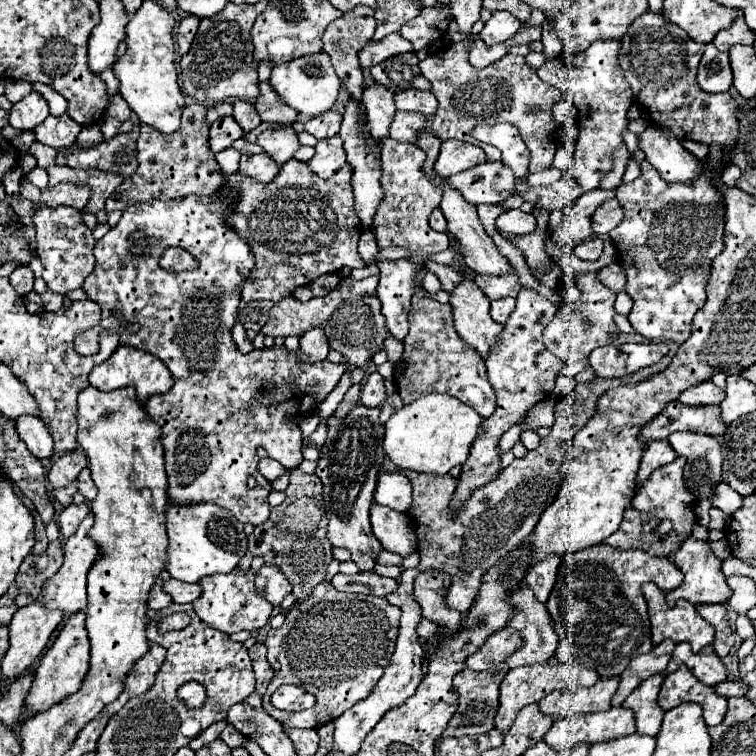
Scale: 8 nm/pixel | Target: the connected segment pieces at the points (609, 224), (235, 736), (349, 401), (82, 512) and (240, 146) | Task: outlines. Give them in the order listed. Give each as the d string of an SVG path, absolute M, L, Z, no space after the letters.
M610 198L610 200L604 200L596 212L592 214L592 230L596 234L606 234L610 230L614 230L620 222L622 222L622 208L618 204L616 198Z
M226 726L224 730L222 730L222 734L220 734L220 738L230 746L230 748L238 748L238 746L244 746L244 736L234 728L234 726Z
M354 384L354 386L350 386L350 390L346 392L346 396L344 396L344 400L340 402L340 406L338 406L338 410L334 412L338 418L342 418L342 416L346 416L356 404L358 404L358 400L360 400L360 390L362 390L362 386L360 384Z
M70 504L68 508L64 508L58 516L58 526L64 538L68 538L70 534L76 532L78 524L88 516L90 508L86 504Z
M240 138L240 140L236 140L234 144L232 144L240 154L262 154L264 152L264 148L262 146L258 146L258 144L250 144L250 142L246 142L244 138Z

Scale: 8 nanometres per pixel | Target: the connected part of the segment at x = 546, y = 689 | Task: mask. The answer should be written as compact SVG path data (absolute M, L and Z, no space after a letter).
M556 658L548 660L546 664L536 664L530 668L514 668L504 676L504 680L500 684L500 708L494 718L494 728L504 734L510 730L516 714L524 706L540 702L546 694L550 694L554 690L568 690L568 688L580 688L580 686L590 688L596 684L596 680L598 680L598 676L594 676L594 672L590 672L588 668L582 668L582 664L578 664L578 662L560 664Z

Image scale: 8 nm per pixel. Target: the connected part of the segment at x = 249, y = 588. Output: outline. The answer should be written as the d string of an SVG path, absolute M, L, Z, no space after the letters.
M234 568L228 574L212 574L212 576L204 576L200 580L202 586L202 594L198 600L192 602L196 614L212 628L224 632L224 634L234 634L240 630L254 630L254 628L262 628L270 616L274 606L270 606L266 602L266 598L262 598L256 588L254 588L254 572L246 570L238 570Z

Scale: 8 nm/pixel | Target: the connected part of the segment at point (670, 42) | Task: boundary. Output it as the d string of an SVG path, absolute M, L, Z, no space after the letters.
M646 12L624 34L618 62L632 86L634 100L648 110L652 124L670 128L678 140L732 146L738 138L740 108L730 94L708 94L698 86L696 72L702 54L704 44L694 44L680 26L666 22L662 14Z

